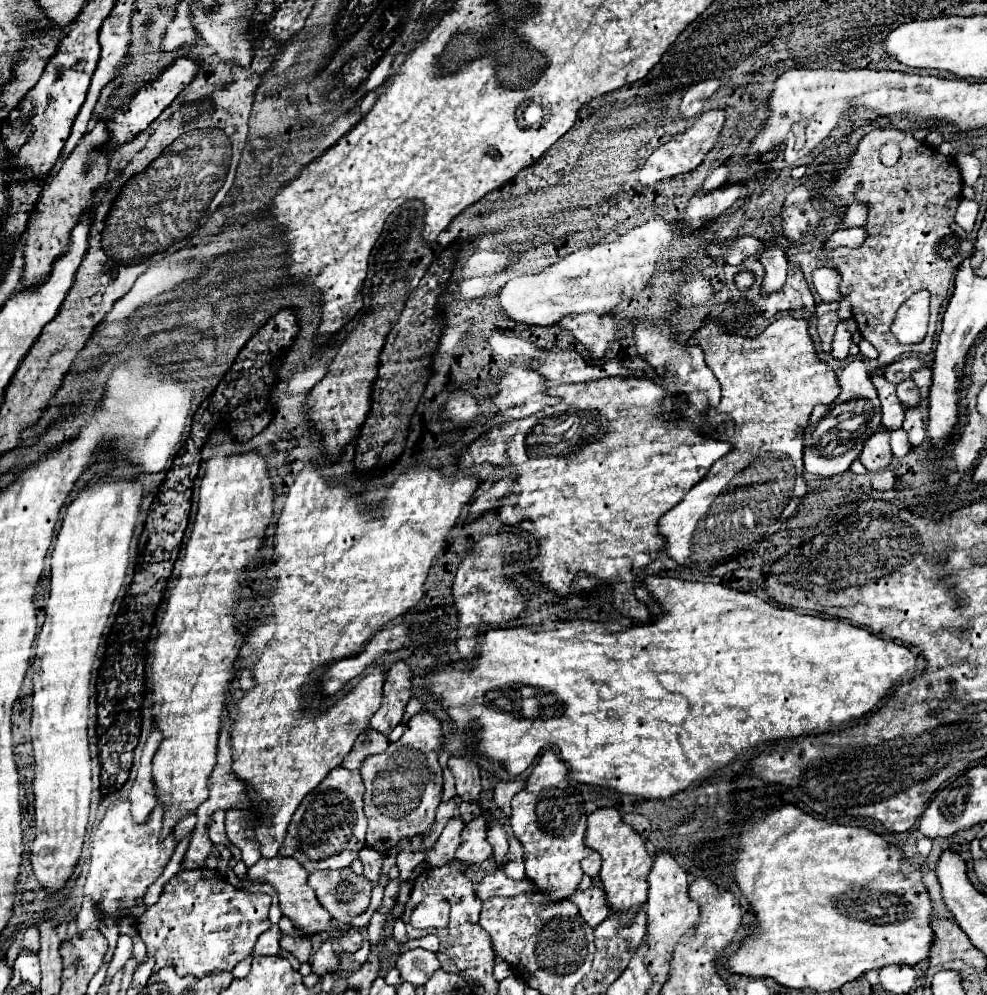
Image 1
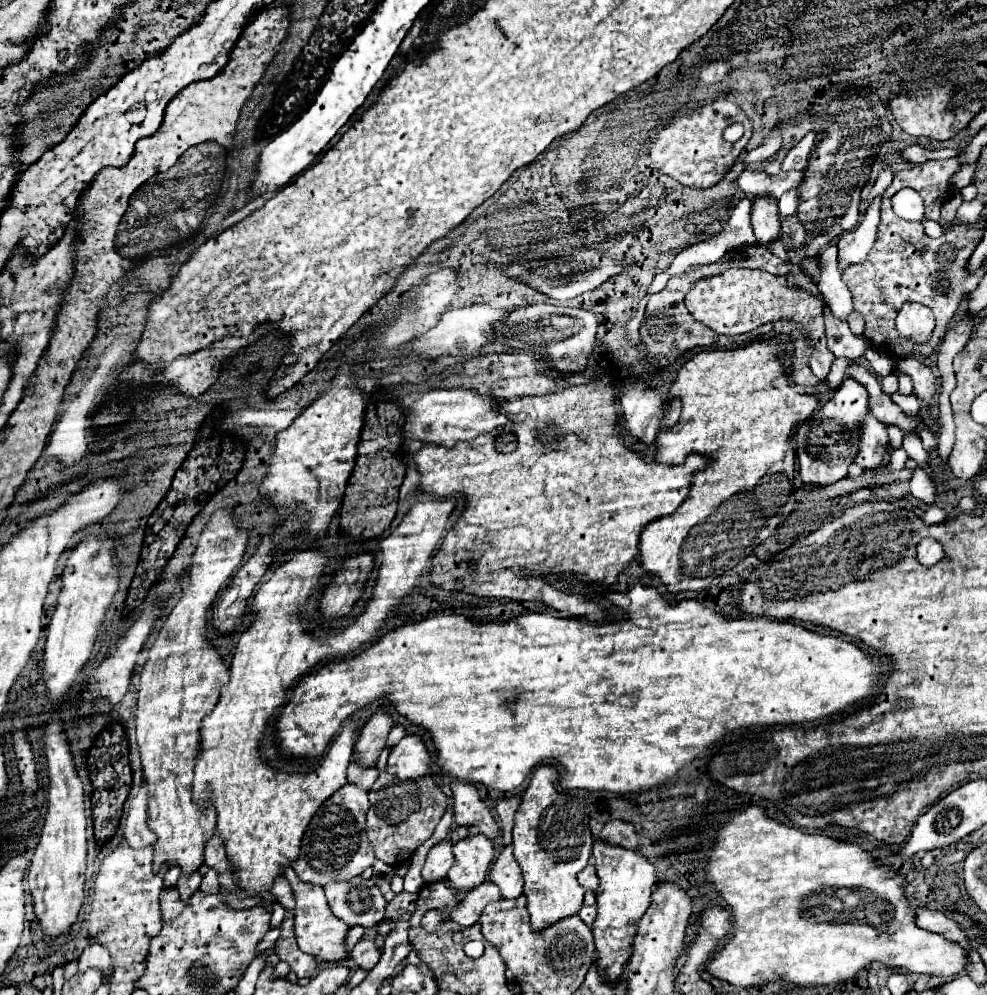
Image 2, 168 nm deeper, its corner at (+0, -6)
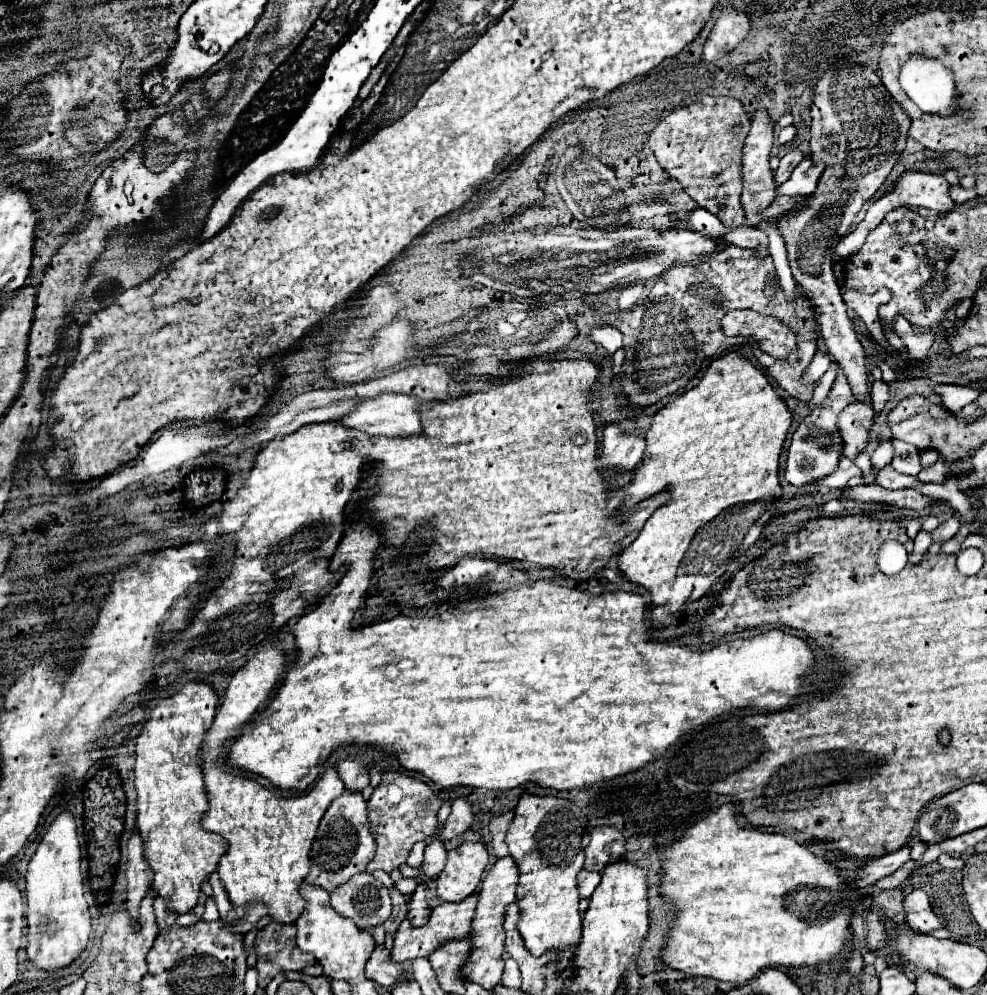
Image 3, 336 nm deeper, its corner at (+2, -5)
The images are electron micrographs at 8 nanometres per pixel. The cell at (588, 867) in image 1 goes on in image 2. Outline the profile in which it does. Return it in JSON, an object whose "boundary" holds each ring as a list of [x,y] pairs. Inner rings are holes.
{"boundary":[[[589,863],[581,873],[579,873],[579,883],[581,887],[585,887],[587,891],[595,891],[597,885],[599,885],[599,877],[595,873],[595,865]]]}

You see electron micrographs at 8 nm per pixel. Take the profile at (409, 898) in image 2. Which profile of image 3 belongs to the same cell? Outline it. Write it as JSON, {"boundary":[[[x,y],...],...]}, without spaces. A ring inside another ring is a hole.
{"boundary":[[[423,883],[417,885],[411,901],[407,904],[407,918],[413,923],[413,927],[423,926],[429,920],[431,908],[427,904],[426,888]]]}

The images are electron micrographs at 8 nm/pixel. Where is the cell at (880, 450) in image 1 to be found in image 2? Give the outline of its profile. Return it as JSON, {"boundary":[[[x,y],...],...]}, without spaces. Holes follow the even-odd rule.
{"boundary":[[[867,415],[861,423],[861,441],[859,441],[859,453],[854,463],[865,469],[877,469],[883,463],[883,457],[889,447],[887,427],[879,423],[873,415]]]}

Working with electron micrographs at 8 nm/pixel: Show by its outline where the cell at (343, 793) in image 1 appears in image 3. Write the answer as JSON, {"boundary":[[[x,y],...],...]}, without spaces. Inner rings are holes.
{"boundary":[[[345,790],[335,802],[327,808],[317,828],[317,836],[311,846],[311,872],[307,874],[305,882],[325,888],[333,892],[337,886],[345,884],[351,876],[365,872],[367,864],[375,856],[375,840],[369,832],[367,820],[367,802],[361,792]]]}

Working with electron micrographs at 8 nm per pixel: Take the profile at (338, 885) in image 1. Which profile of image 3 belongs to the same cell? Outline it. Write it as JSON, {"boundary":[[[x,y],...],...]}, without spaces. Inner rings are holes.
{"boundary":[[[361,872],[331,892],[331,906],[341,916],[351,918],[357,928],[369,930],[385,922],[391,914],[389,888],[371,874]]]}

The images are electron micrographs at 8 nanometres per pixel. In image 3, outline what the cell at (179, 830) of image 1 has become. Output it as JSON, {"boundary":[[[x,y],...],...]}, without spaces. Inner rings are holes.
{"boundary":[[[155,900],[155,916],[157,916],[157,924],[159,924],[159,930],[171,928],[171,926],[175,924],[175,914],[171,914],[171,910],[167,910],[167,904],[169,904],[169,902],[161,902],[161,900]]]}

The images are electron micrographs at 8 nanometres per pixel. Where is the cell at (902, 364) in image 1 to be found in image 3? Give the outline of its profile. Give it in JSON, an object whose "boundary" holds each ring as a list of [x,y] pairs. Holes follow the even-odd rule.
{"boundary":[[[875,380],[871,386],[871,404],[875,412],[881,412],[889,400],[889,384],[883,380]]]}

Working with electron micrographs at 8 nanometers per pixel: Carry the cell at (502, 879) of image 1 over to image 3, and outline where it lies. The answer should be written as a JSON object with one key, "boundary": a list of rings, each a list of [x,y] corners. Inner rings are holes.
{"boundary":[[[471,894],[469,898],[465,898],[461,902],[443,902],[443,904],[433,908],[429,922],[425,926],[419,926],[419,928],[411,928],[411,926],[401,924],[399,930],[395,932],[395,942],[393,942],[393,948],[391,948],[391,960],[399,962],[399,960],[413,960],[413,958],[419,958],[419,956],[427,956],[443,940],[455,940],[455,938],[461,938],[461,936],[469,936],[477,900],[479,900],[479,894]]]}

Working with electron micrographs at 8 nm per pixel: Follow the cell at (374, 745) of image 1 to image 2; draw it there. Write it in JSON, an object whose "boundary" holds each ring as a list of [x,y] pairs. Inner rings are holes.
{"boundary":[[[351,763],[349,769],[347,769],[347,781],[349,781],[349,783],[355,783],[357,787],[367,789],[367,791],[373,787],[377,775],[379,775],[379,773],[377,773],[375,767],[363,769],[363,767],[359,767],[357,763]]]}

